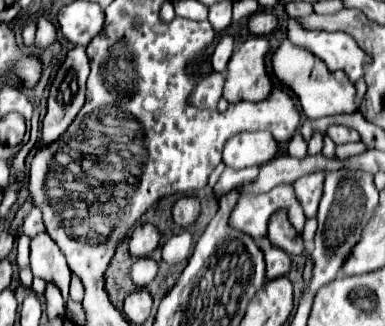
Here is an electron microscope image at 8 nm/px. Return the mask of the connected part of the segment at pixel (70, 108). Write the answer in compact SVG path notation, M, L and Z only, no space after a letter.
M76 46L74 50L68 52L66 60L60 64L56 78L50 86L50 96L48 96L48 112L44 116L42 122L42 146L48 146L56 140L62 138L62 134L66 132L66 128L72 124L72 120L76 118L76 114L80 112L80 108L84 106L84 94L86 94L86 78L88 78L90 66L88 66L88 58L86 58L86 48L84 46Z

